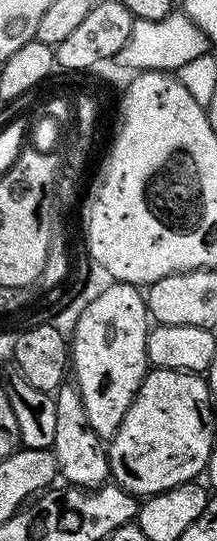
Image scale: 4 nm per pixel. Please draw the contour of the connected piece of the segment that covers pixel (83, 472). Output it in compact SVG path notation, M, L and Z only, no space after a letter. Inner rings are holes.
M65 385L55 392L54 413L57 415L57 427L54 432L54 445L50 448L52 456L56 458L56 466L65 484L73 487L102 487L109 482L110 472L108 470L108 449L105 440L94 433L90 421L86 417L86 405L82 405L80 391L74 385Z

